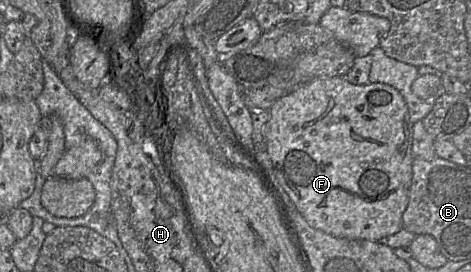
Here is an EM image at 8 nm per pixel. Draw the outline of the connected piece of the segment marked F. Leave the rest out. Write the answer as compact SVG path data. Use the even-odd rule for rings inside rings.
M343 76L313 78L280 97L269 111L270 118L263 126L263 136L266 142L266 151L274 168L275 184L281 193L288 195L296 209L311 227L337 238L369 241L379 241L403 229L402 216L408 205L409 190L413 176L413 123L410 121L408 106L398 90L385 83L355 85L348 82Z

